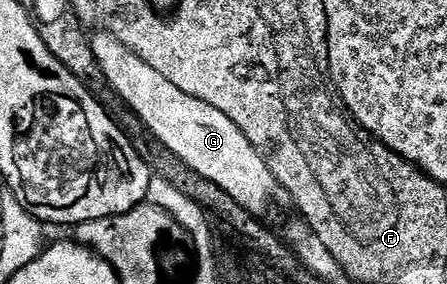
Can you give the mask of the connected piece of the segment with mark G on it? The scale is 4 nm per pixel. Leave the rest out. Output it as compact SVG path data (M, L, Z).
M98 30L95 33L90 36L92 54L96 54L107 85L142 119L143 126L163 144L161 147L196 174L227 191L248 211L262 214L273 202L274 195L279 195L280 187L266 157L244 138L244 130L240 130L224 110L216 110L216 106L208 106L208 102L200 102L200 98L192 98L192 94L184 94L184 90L172 86L168 78L152 70L148 62L132 54L132 50L110 32Z

